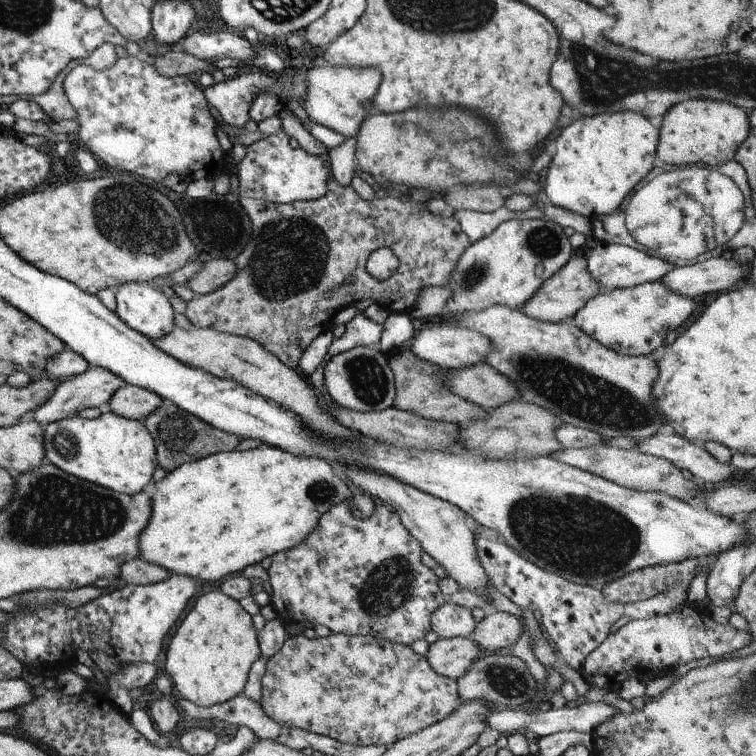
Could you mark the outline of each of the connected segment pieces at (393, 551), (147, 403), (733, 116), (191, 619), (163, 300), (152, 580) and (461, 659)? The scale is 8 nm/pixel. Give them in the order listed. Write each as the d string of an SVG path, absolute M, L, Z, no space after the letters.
M351 498L342 504L332 506L328 512L322 514L318 518L318 526L314 526L314 530L310 530L310 534L298 542L298 546L290 548L290 550L282 550L274 554L266 563L268 575L270 575L270 584L272 585L272 593L270 593L270 604L274 606L278 619L284 624L297 624L298 622L308 621L313 626L318 624L326 626L332 633L341 633L346 635L374 635L380 634L383 639L390 640L402 645L410 645L412 642L422 641L424 636L431 631L430 618L432 614L443 606L446 602L446 596L441 592L438 586L438 576L422 563L422 548L420 544L412 538L410 532L402 526L398 514L386 505L377 505L372 516L368 518L356 518L351 510Z
M134 385L122 386L114 392L110 402L104 409L114 412L122 418L142 421L148 418L160 404L163 398L145 388Z
M686 99L674 105L667 112L660 130L657 146L659 164L676 164L676 166L682 166L682 164L684 166L688 166L688 164L704 164L709 168L718 168L721 164L734 159L739 146L748 138L750 132L749 113L739 106L726 101Z
M220 590L198 596L168 644L166 674L180 696L197 706L214 706L243 692L252 664L261 657L252 616Z
M124 282L115 288L116 313L130 328L150 340L166 336L175 326L170 300L150 282Z
M141 558L124 562L117 582L121 585L148 585L163 582L172 575L166 568L144 562Z
M470 637L439 639L428 646L424 658L436 674L457 680L478 659L478 646Z

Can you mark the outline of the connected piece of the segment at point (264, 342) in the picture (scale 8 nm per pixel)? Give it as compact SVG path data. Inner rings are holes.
M330 174L326 194L318 200L292 203L271 203L240 197L246 216L250 218L252 236L244 250L233 259L234 278L218 290L196 295L187 302L184 315L198 328L210 328L223 333L255 340L286 366L297 370L304 350L322 332L329 330L336 314L352 303L369 300L386 312L409 313L418 296L430 287L445 287L458 259L470 246L470 240L456 218L432 214L427 203L408 198L394 198L384 192L373 200L364 200L352 188L342 186ZM379 248L390 248L400 266L388 280L372 278L366 268L370 254Z

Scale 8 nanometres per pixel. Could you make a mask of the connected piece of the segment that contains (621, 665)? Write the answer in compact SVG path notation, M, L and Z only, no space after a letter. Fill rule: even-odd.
M686 602L680 610L662 616L652 616L650 619L633 619L622 628L616 630L596 648L588 654L586 662L582 665L582 675L588 685L604 688L614 688L614 684L621 686L626 678L654 678L663 675L667 671L675 670L680 664L687 664L692 660L700 658L718 658L724 654L740 650L754 642L750 630L736 630L734 626L726 624L716 624L710 616L709 609L695 602Z

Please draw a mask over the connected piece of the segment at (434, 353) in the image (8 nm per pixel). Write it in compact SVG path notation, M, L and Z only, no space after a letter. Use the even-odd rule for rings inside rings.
M446 324L418 331L411 340L408 340L407 345L416 358L446 369L471 367L484 363L485 357L493 350L493 342L482 333L466 327L454 328Z

